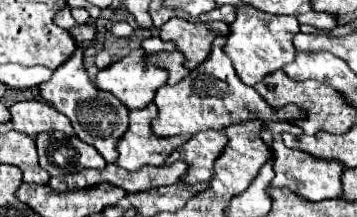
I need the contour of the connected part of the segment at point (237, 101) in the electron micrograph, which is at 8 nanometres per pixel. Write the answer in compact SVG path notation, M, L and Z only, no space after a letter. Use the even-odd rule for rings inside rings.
M217 38L213 42L211 56L191 74L185 68L187 60L183 58L183 54L179 52L155 54L155 60L159 62L159 66L167 68L169 72L169 84L177 84L177 86L165 84L163 88L157 90L155 104L159 108L159 116L151 124L153 132L157 136L167 138L167 136L177 136L177 134L197 134L203 130L223 130L231 124L245 122L245 120L263 120L265 124L261 130L261 138L267 144L271 144L271 138L275 132L291 132L297 136L303 134L303 130L291 122L299 118L307 118L307 112L299 110L297 106L283 106L283 108L267 106L267 102L263 102L263 98L251 86L245 86L243 82L239 82L239 76L235 74L231 60L223 52L223 46L225 46L225 38ZM267 120L289 120L289 122L267 122Z

